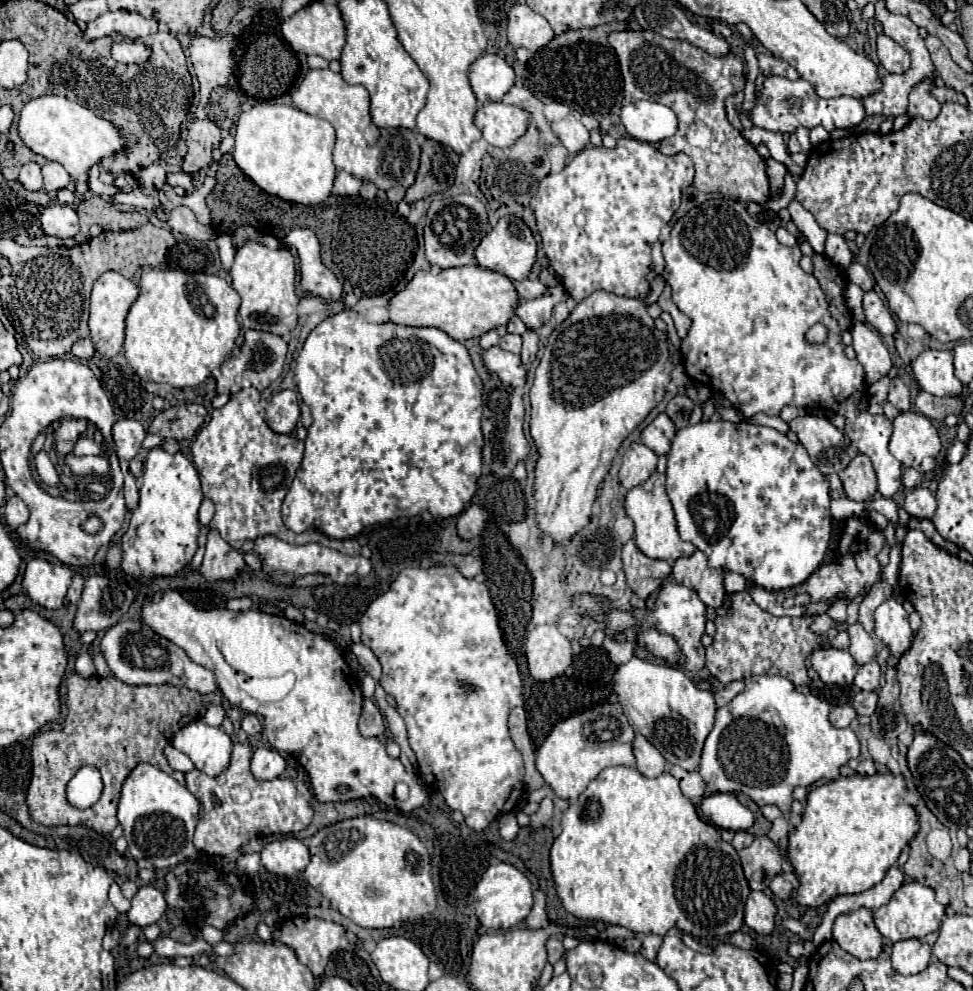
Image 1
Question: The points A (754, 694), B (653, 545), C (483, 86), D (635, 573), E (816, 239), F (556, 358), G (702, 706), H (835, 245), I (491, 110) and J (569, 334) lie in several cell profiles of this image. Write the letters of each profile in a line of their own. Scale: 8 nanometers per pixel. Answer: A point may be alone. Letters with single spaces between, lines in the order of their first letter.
A
B
C
D
E
F J
G
H
I

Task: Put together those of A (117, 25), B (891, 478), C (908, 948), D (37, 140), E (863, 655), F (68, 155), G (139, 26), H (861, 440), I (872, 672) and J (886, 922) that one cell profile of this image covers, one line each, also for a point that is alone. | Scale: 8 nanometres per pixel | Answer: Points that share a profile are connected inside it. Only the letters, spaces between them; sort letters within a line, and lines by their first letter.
A G
B H
C
D F
E
I
J

